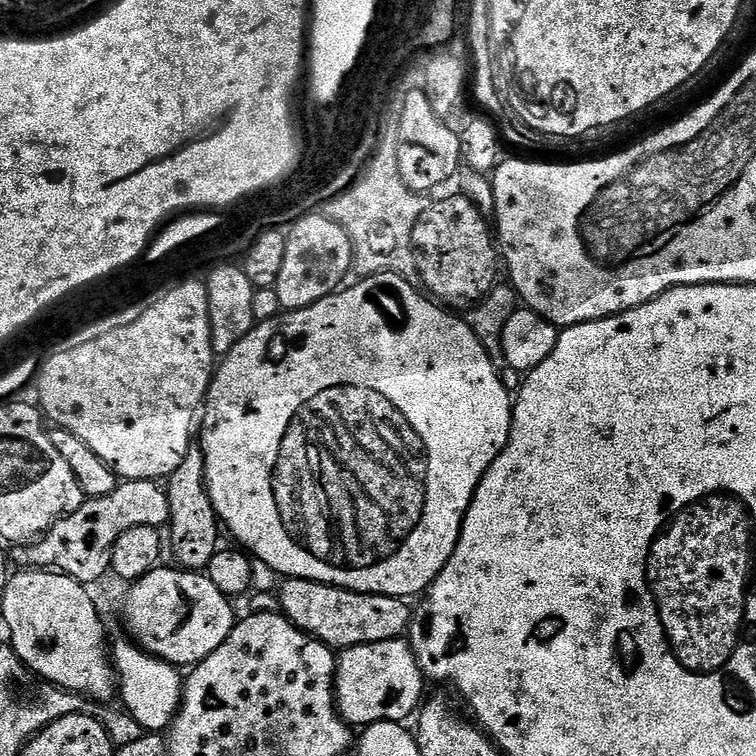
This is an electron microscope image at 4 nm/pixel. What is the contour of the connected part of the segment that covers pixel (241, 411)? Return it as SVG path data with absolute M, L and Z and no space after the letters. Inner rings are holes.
M378 272L364 279L357 279L355 283L356 285L353 288L345 287L343 290L337 290L331 296L322 298L310 306L285 311L277 316L275 320L259 321L248 331L246 338L238 341L228 351L227 356L219 361L212 382L208 386L207 397L202 405L203 416L205 415L204 425L201 428L199 425L198 428L198 446L204 451L204 481L208 484L212 509L215 510L221 525L227 531L229 528L245 544L243 547L257 561L260 559L266 567L281 572L281 577L313 580L319 584L333 584L336 588L348 588L351 592L373 592L376 596L409 598L408 596L417 595L416 597L419 597L421 594L427 593L428 589L432 587L432 583L436 581L438 574L446 566L450 554L456 549L464 515L468 512L472 496L476 492L477 486L480 485L480 479L483 478L488 467L496 461L498 454L502 454L502 450L508 444L508 439L512 433L512 406L514 400L510 395L509 388L500 380L498 369L490 362L486 350L482 348L482 343L475 337L471 326L468 325L467 319L460 317L459 320L456 317L459 315L453 314L447 307L441 306L435 299L429 298L416 284L411 284L397 273Z

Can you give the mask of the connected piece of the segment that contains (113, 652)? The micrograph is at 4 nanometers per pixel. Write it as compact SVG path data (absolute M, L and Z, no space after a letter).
M123 639L110 648L110 659L118 677L118 696L124 699L123 711L129 712L145 733L163 733L180 709L182 676L176 673L179 671L173 665L150 655L131 639Z

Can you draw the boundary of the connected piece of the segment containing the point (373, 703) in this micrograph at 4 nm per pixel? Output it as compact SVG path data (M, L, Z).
M407 639L346 648L339 653L334 673L336 711L349 726L367 726L387 720L404 722L412 711L413 715L421 707L425 699L424 684L426 678Z

